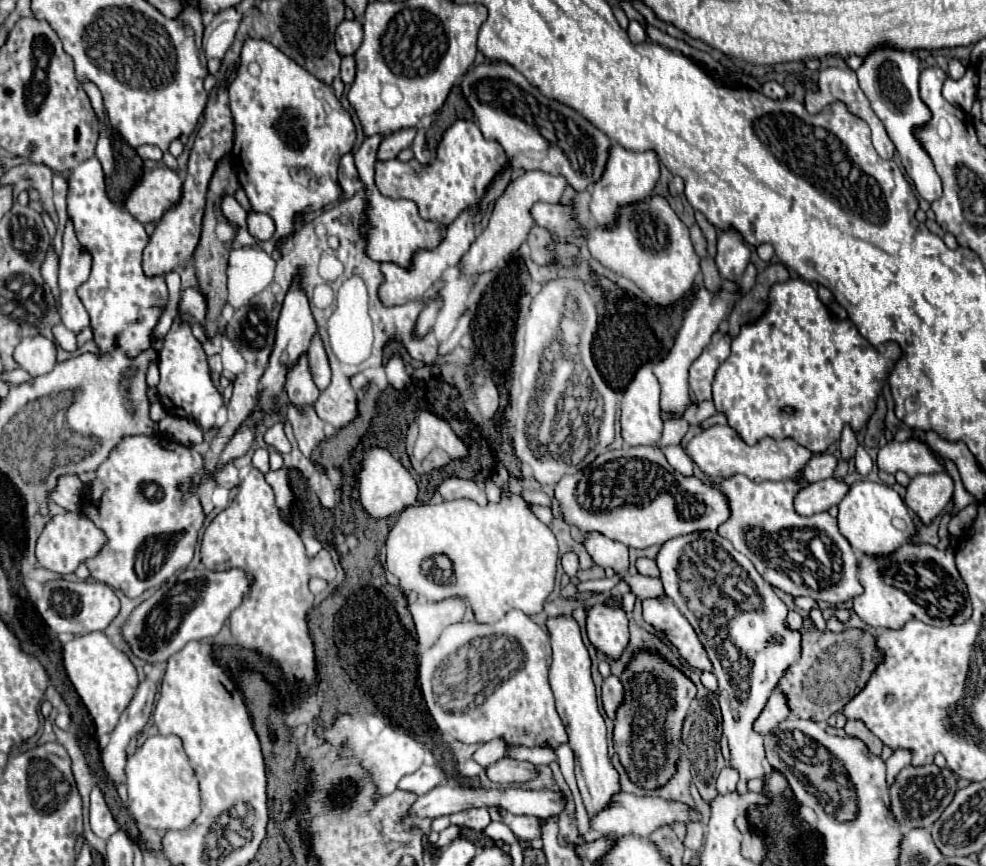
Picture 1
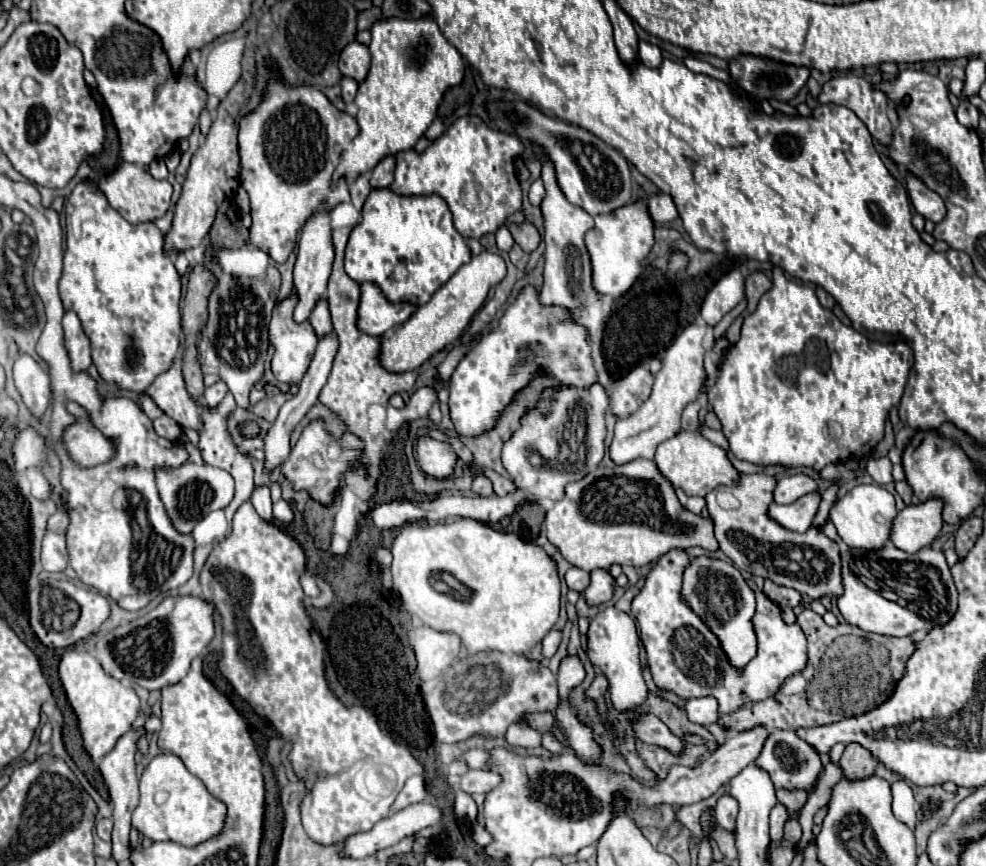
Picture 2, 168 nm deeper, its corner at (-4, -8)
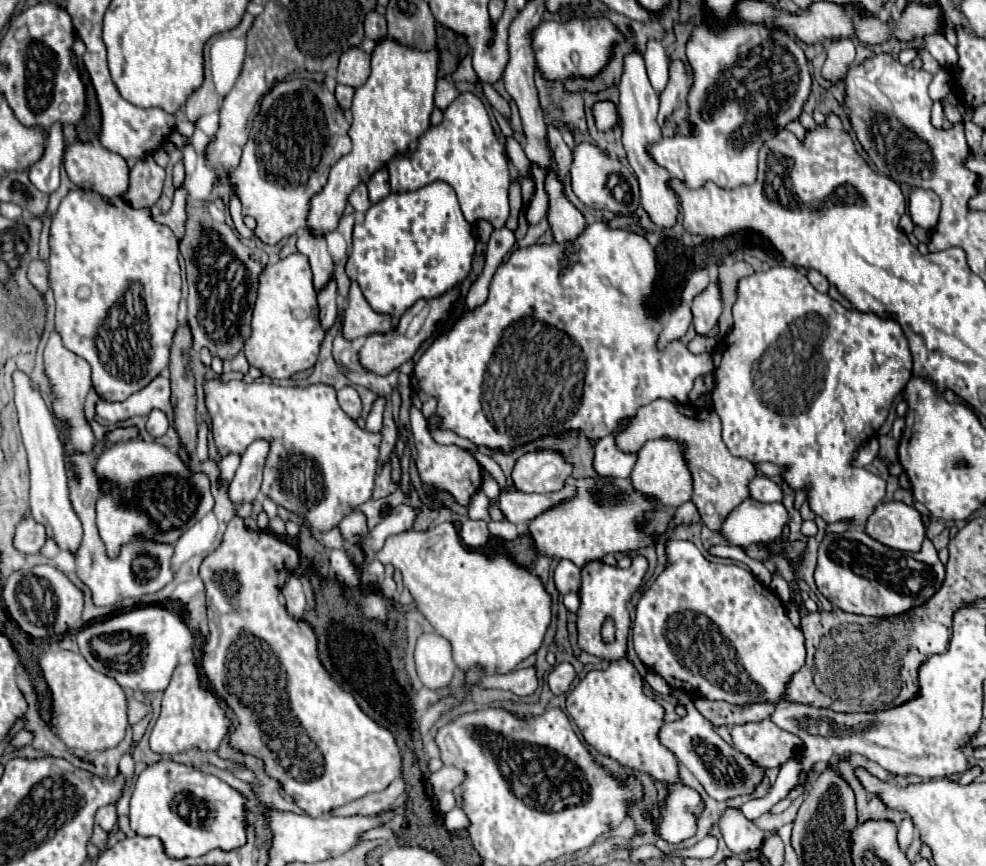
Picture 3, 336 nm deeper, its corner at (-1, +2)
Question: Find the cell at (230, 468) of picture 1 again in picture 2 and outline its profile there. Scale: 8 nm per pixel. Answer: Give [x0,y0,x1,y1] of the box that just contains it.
[156,462,234,534]

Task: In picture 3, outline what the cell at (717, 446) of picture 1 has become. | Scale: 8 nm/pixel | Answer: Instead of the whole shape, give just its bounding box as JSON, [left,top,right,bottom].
[631,438,691,508]

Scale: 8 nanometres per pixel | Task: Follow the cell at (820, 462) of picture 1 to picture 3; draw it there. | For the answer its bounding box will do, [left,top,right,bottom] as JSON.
[749,476,783,502]

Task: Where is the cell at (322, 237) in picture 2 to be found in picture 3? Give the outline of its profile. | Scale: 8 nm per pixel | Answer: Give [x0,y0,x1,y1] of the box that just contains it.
[307,38,439,236]

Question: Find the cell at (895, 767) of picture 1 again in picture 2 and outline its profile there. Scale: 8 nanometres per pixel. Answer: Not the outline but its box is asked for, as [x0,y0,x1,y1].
[892,780,916,830]

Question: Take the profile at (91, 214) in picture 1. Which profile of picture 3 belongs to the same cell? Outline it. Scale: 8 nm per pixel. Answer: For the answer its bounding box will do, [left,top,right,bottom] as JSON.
[49,188,181,400]

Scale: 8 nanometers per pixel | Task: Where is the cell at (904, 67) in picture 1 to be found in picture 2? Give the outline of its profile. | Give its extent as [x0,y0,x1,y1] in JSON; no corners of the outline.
[908,174,946,224]

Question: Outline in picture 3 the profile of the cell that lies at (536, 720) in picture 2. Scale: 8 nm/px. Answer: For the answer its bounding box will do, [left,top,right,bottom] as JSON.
[481,668,539,696]

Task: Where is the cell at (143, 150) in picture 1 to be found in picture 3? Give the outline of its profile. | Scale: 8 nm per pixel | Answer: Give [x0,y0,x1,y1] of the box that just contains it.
[125,158,165,208]

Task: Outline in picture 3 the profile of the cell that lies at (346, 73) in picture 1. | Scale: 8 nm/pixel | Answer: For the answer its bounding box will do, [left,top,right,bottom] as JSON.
[335,84,353,110]

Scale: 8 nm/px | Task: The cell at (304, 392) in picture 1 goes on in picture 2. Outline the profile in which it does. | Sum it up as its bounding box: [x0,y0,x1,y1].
[268,290,318,384]

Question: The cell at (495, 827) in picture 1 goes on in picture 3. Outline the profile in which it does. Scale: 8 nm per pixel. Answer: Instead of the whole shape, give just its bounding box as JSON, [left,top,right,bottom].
[445,806,471,832]

